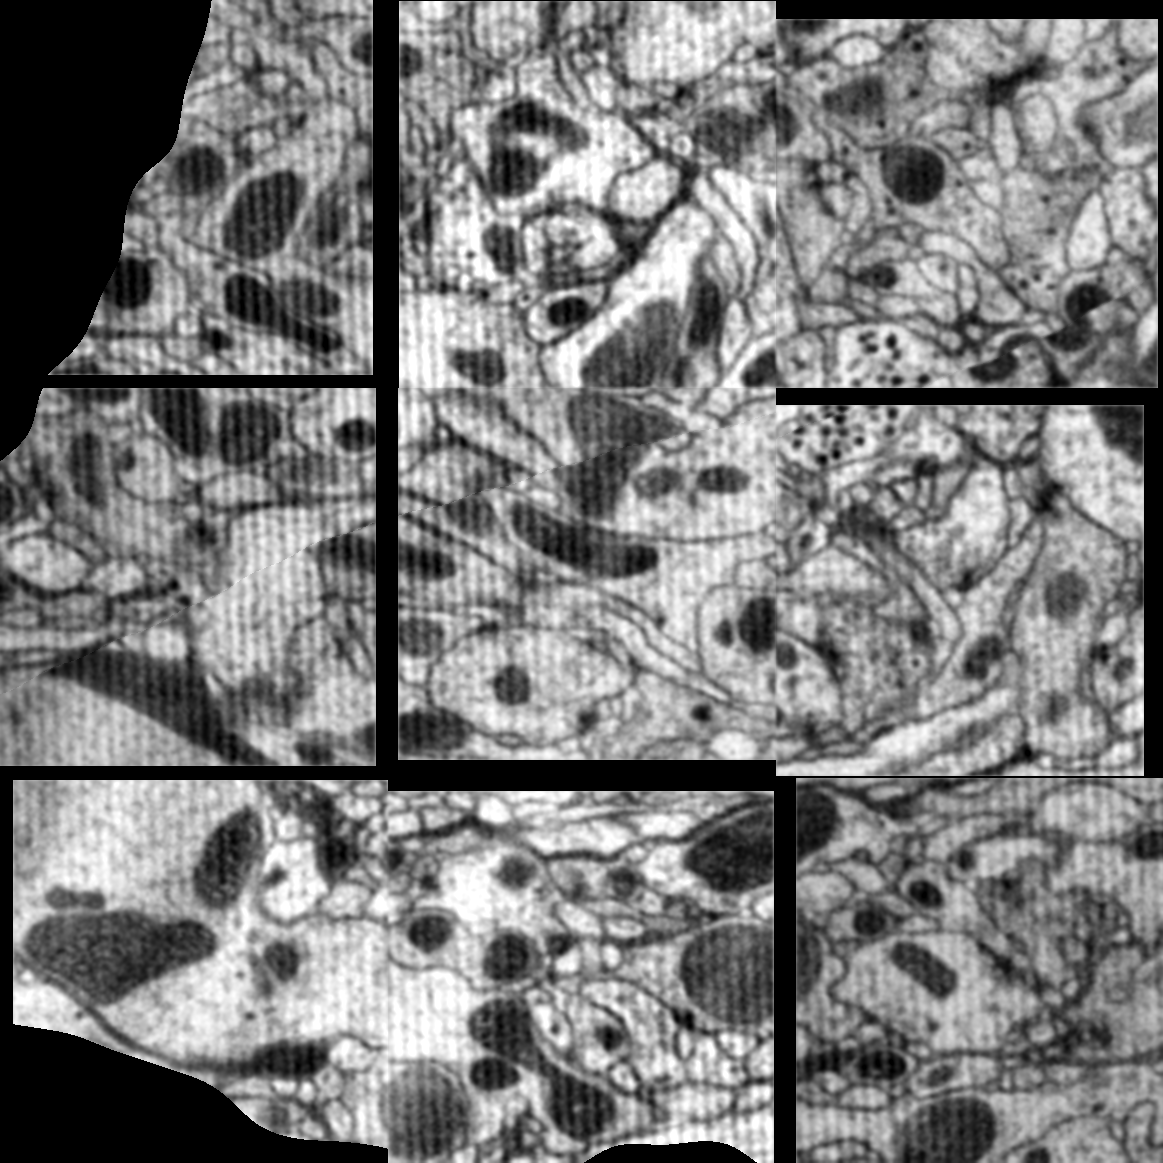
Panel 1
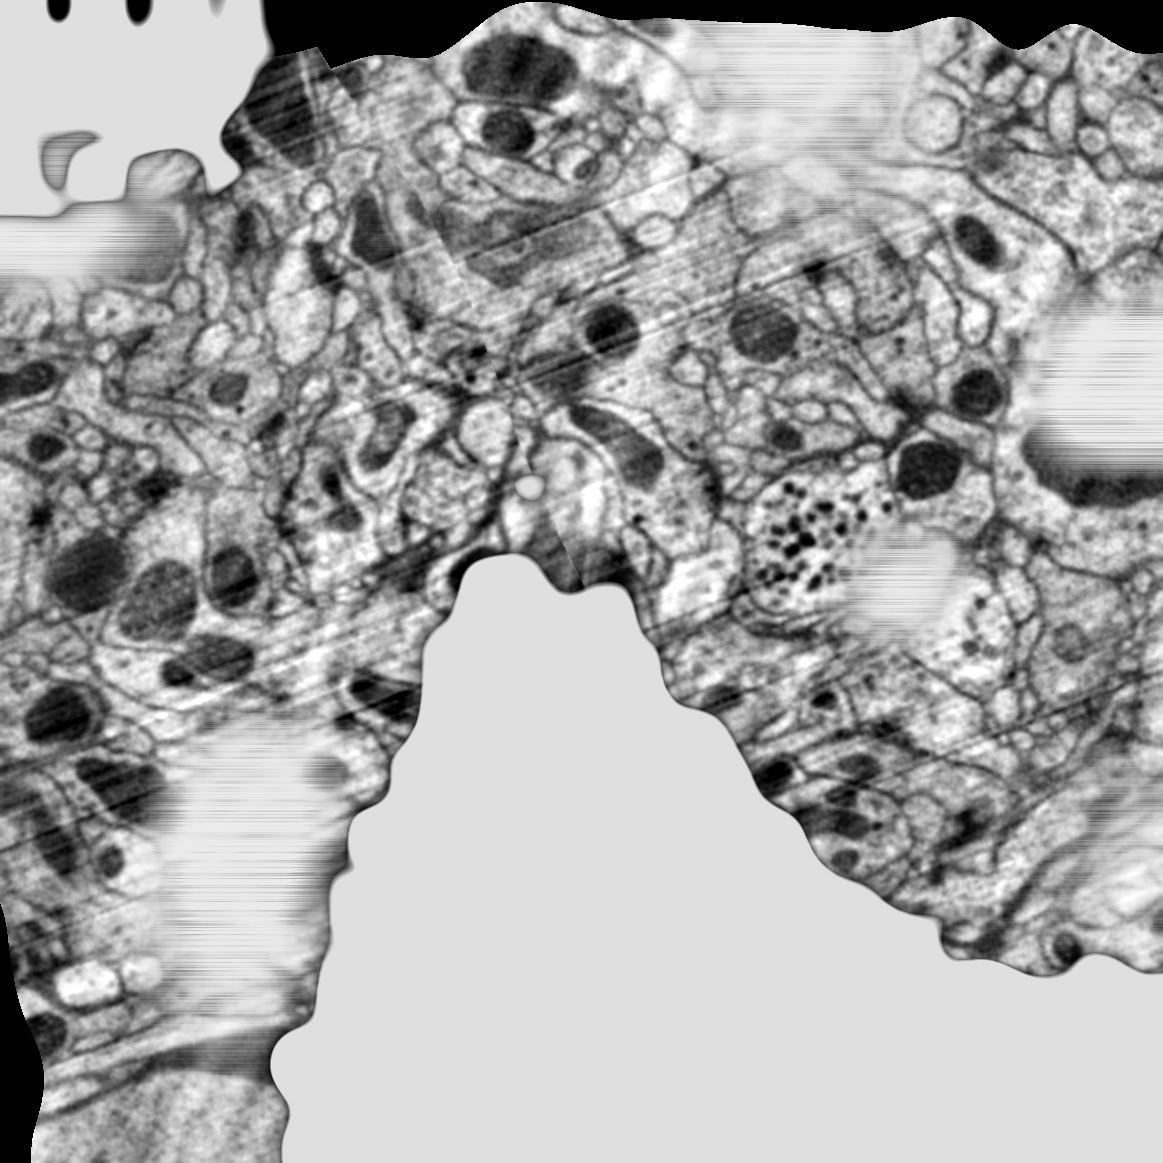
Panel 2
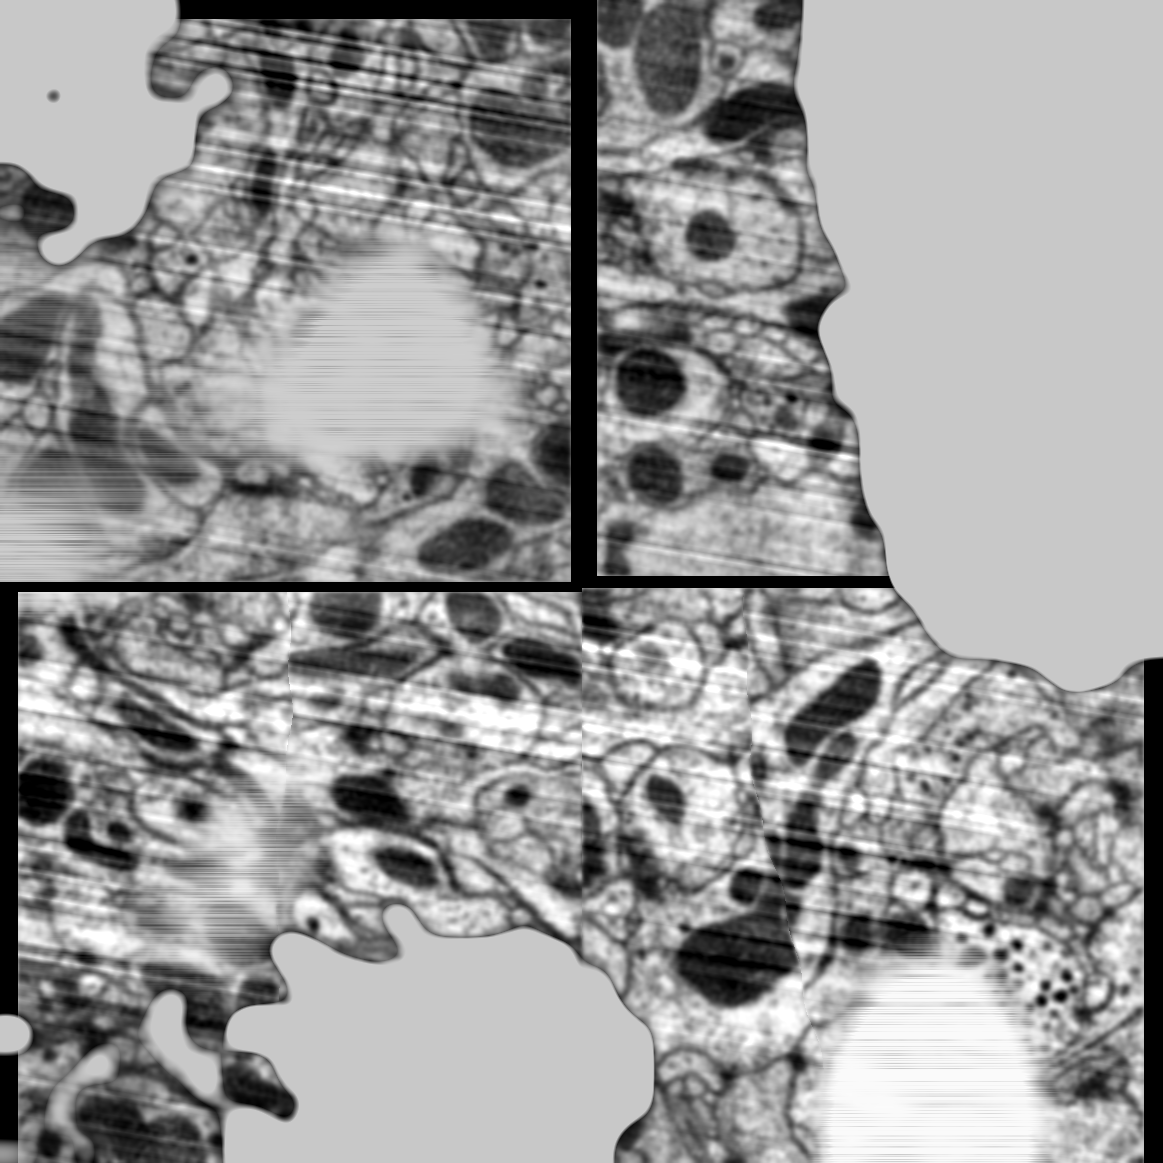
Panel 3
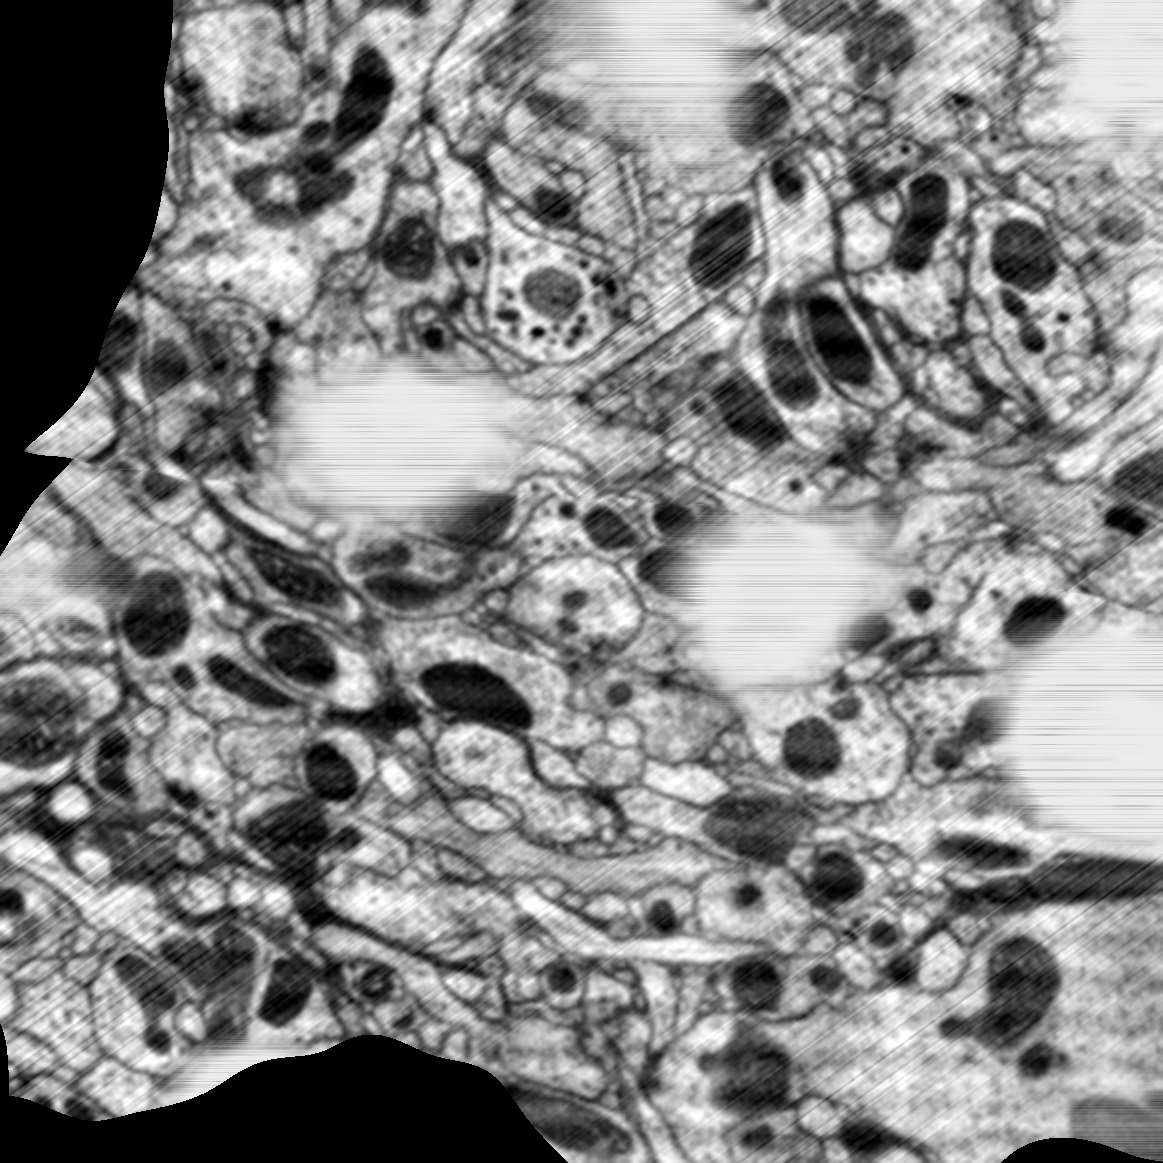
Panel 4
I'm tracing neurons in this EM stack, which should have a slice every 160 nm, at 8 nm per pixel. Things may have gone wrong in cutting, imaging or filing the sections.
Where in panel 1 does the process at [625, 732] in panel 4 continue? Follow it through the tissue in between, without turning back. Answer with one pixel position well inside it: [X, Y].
[734, 747]

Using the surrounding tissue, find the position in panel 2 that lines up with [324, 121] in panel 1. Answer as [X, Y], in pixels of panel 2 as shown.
[198, 483]

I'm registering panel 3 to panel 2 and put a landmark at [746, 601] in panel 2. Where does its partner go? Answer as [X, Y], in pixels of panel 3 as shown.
[1076, 1052]

